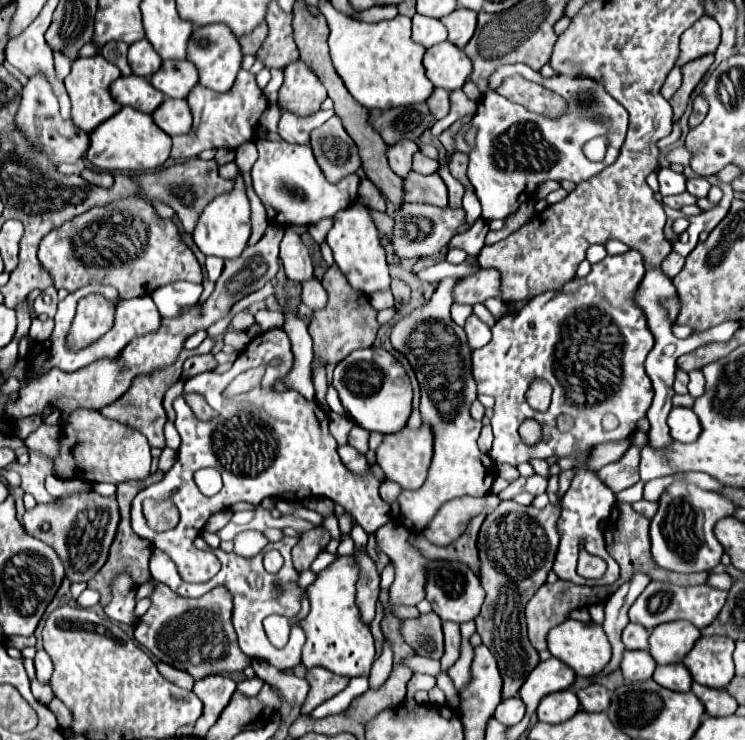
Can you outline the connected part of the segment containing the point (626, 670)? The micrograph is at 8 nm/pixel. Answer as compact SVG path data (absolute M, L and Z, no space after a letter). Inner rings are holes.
M625 651L621 661L621 673L629 681L647 681L651 679L657 663L649 651Z

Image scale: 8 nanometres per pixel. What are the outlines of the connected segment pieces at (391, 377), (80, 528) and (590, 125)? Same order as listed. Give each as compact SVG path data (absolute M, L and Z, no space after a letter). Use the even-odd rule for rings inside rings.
M357 349L335 367L335 389L351 421L367 431L397 433L411 415L413 389L403 365L385 349Z
M95 491L61 497L53 503L35 505L23 515L23 527L29 535L51 545L61 557L69 581L89 581L105 565L109 547L119 525L119 509L115 497L103 497Z
M501 65L497 67L489 77L489 89L483 93L483 97L477 103L477 113L469 121L467 127L477 127L477 145L475 149L469 149L469 145L463 141L463 133L467 127L463 127L455 135L455 151L457 153L469 153L469 165L467 165L467 177L475 189L477 199L483 207L483 219L505 219L507 215L515 213L521 203L531 199L535 187L547 179L563 181L569 179L573 183L581 183L597 173L601 173L605 167L615 163L619 157L621 145L625 141L629 115L621 103L617 103L601 83L595 83L593 79L579 77L571 79L565 75L555 77L541 77L541 73L531 71L527 65ZM519 73L525 79L551 89L553 93L561 95L569 103L569 111L559 119L545 119L541 115L529 113L523 105L511 103L509 99L501 97L495 89L501 85L505 75ZM603 115L603 123L591 121L591 117ZM607 135L607 155L603 161L593 163L583 155L583 143Z

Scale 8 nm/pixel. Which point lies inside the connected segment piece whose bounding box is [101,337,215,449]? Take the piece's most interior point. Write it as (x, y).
(141, 409)

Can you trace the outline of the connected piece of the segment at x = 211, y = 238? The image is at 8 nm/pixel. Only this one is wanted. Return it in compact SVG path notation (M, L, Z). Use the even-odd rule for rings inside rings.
M241 171L235 177L235 187L227 193L217 195L201 213L195 229L193 229L193 241L205 255L215 255L221 259L233 259L239 257L241 251L247 247L247 239L251 235L251 219L249 219L249 199L245 195L245 185Z

